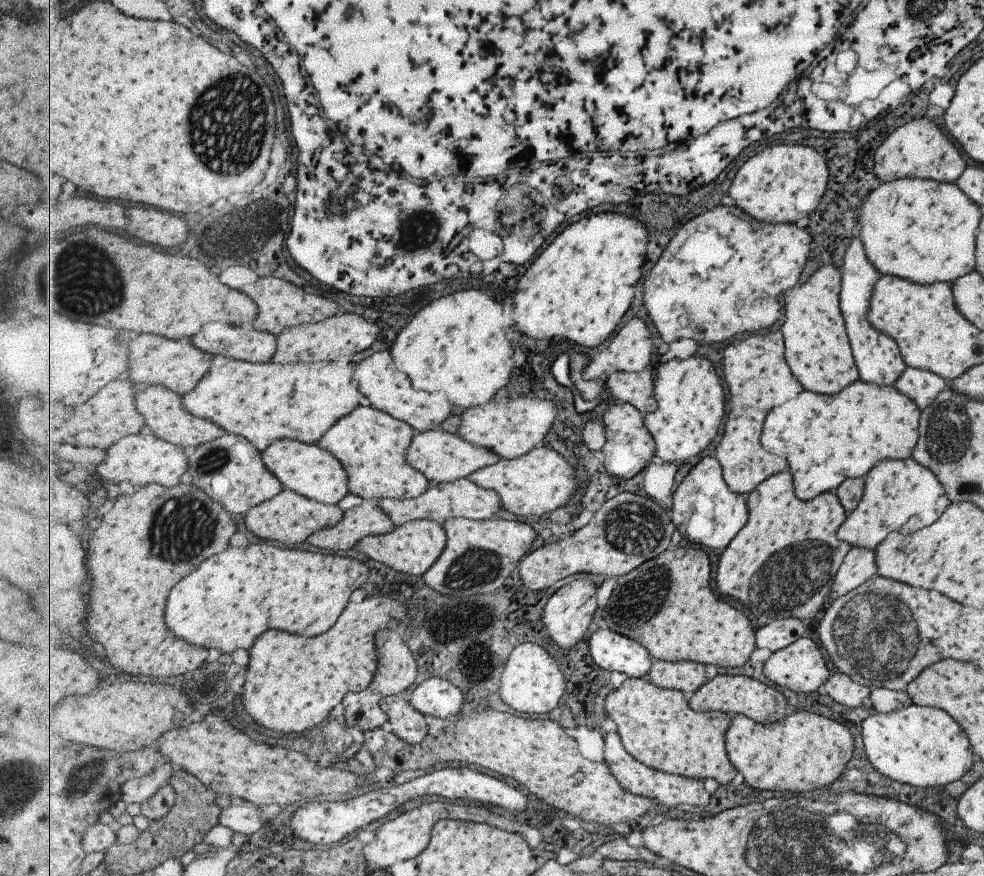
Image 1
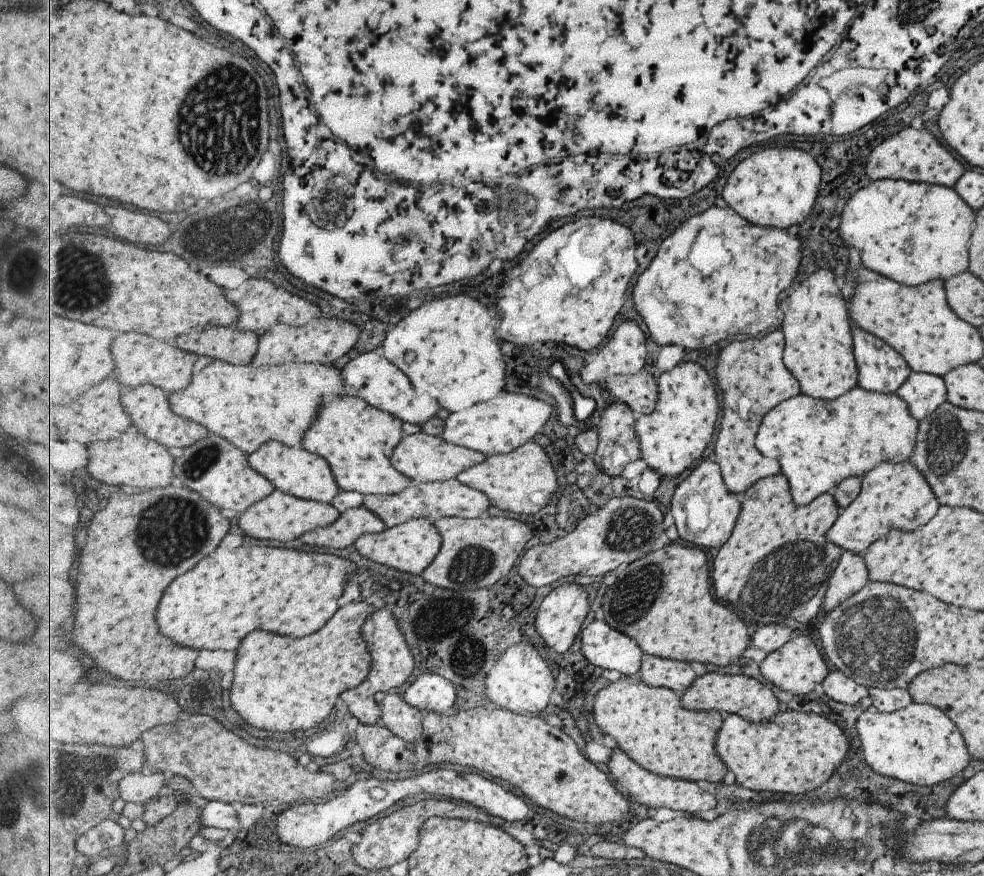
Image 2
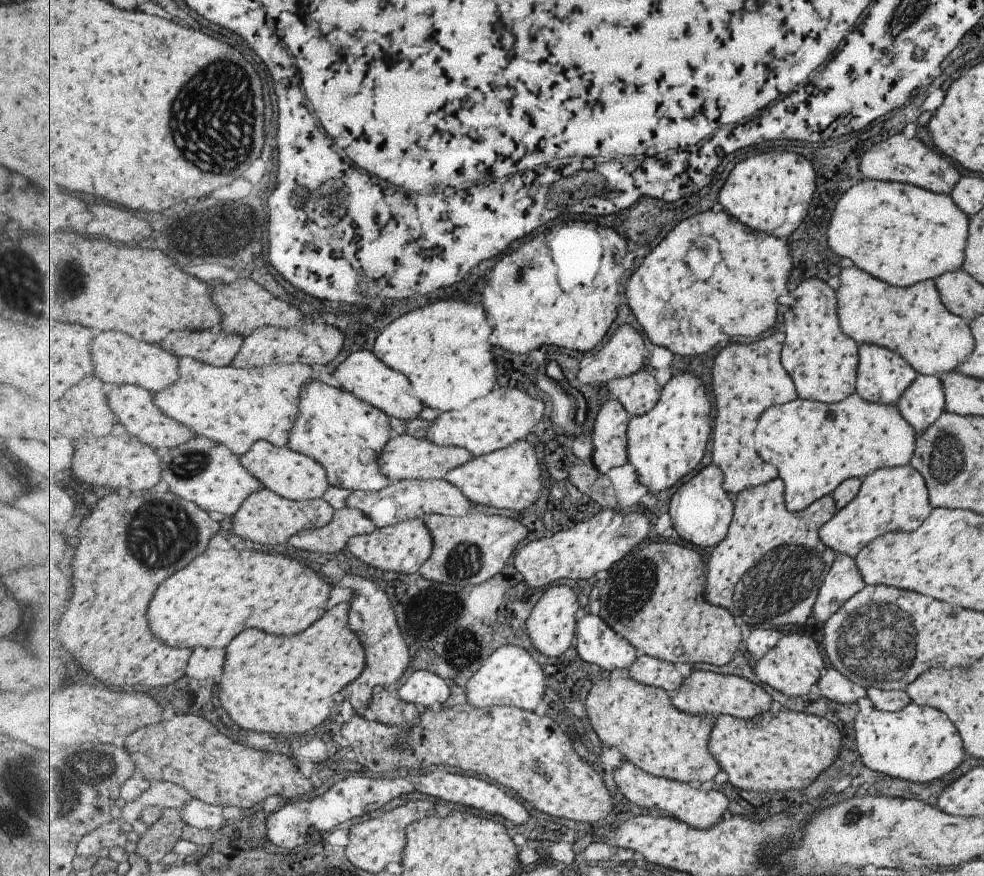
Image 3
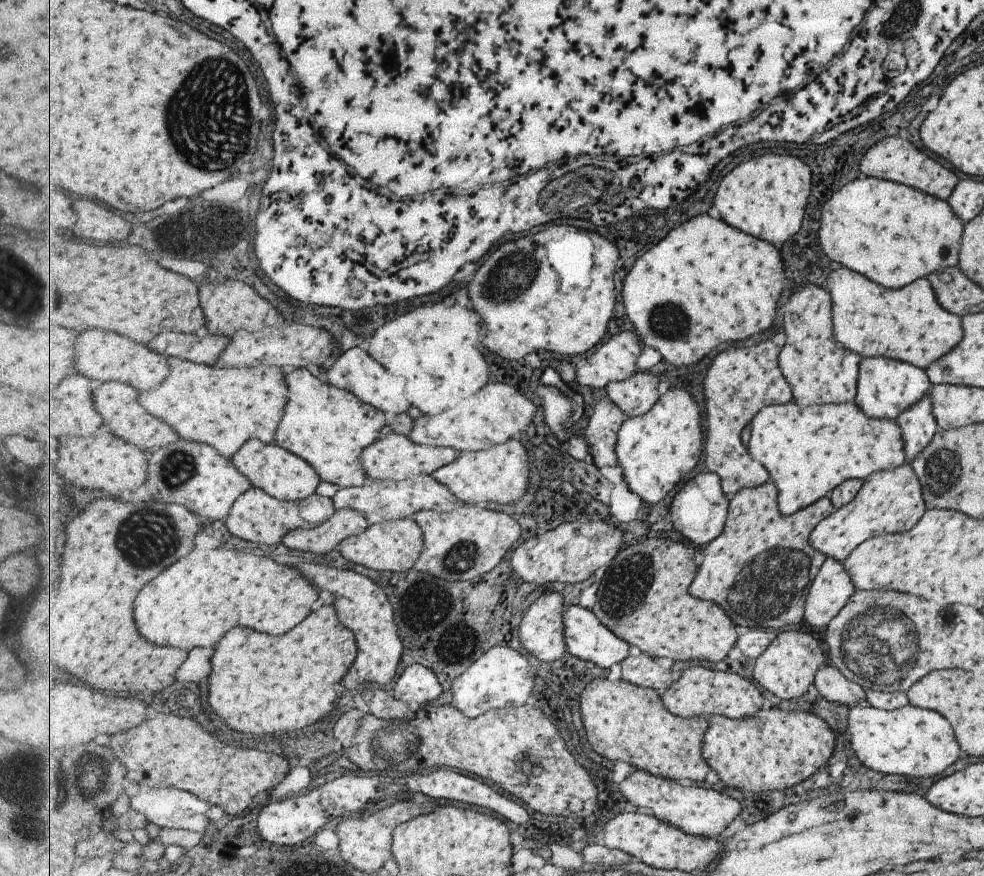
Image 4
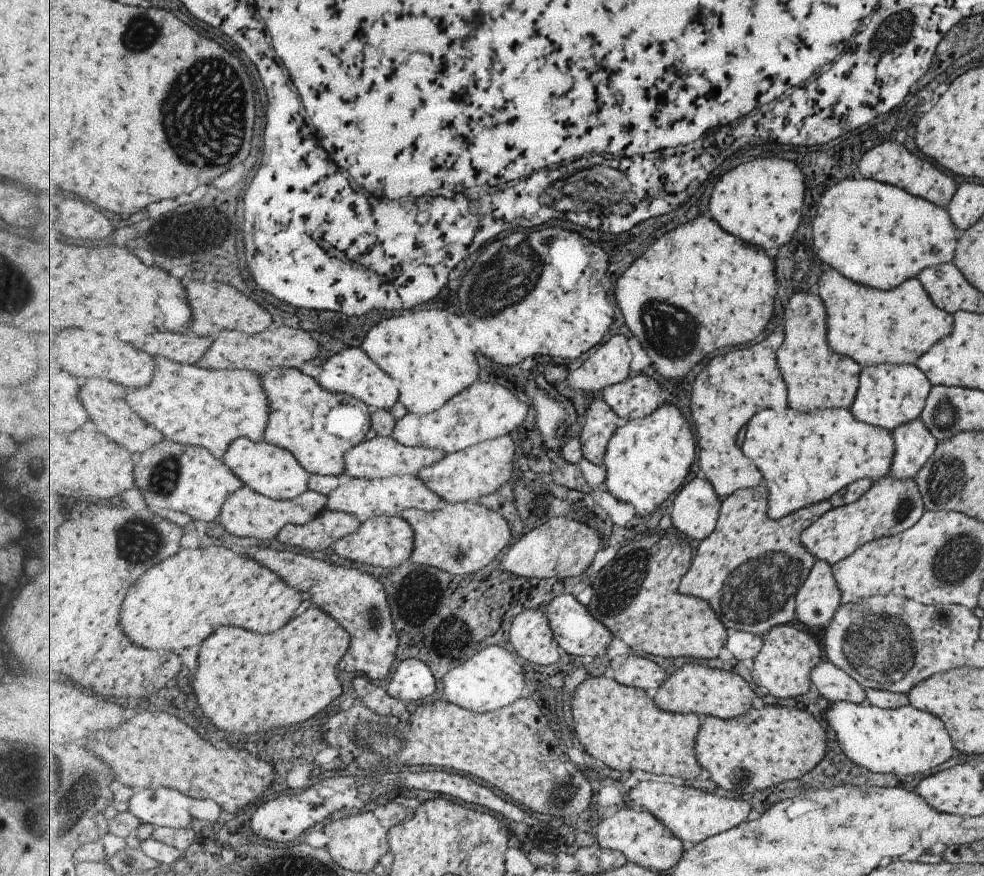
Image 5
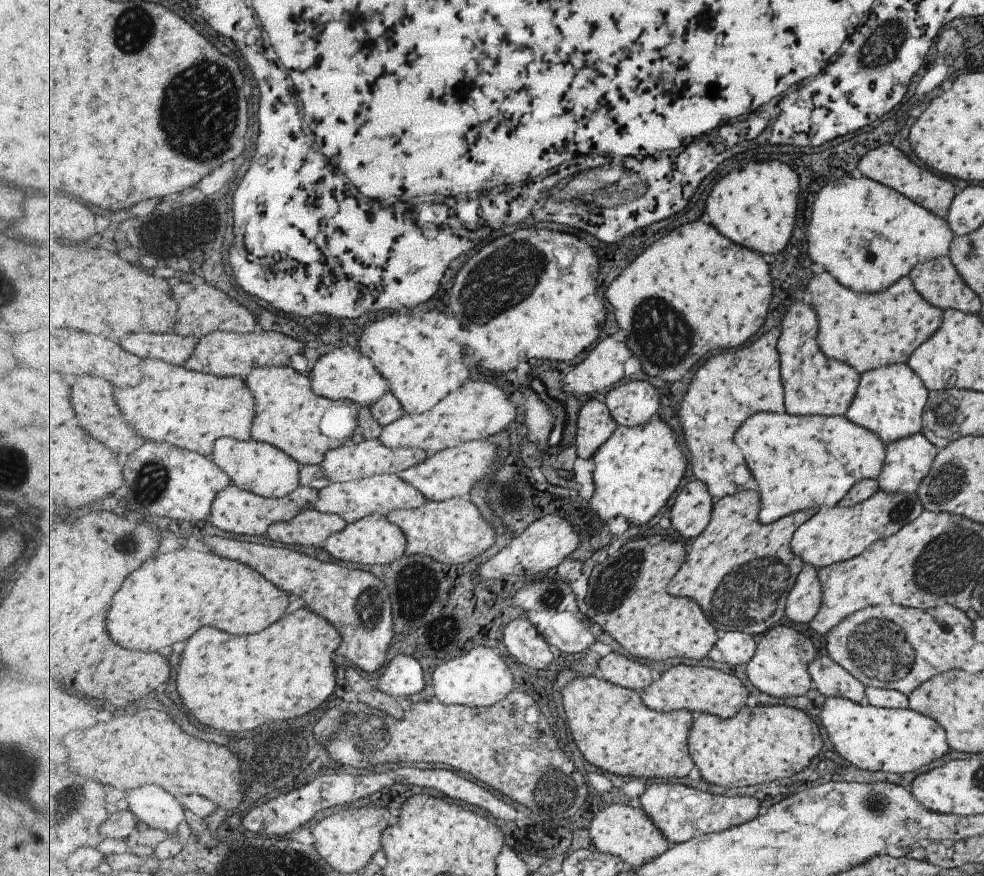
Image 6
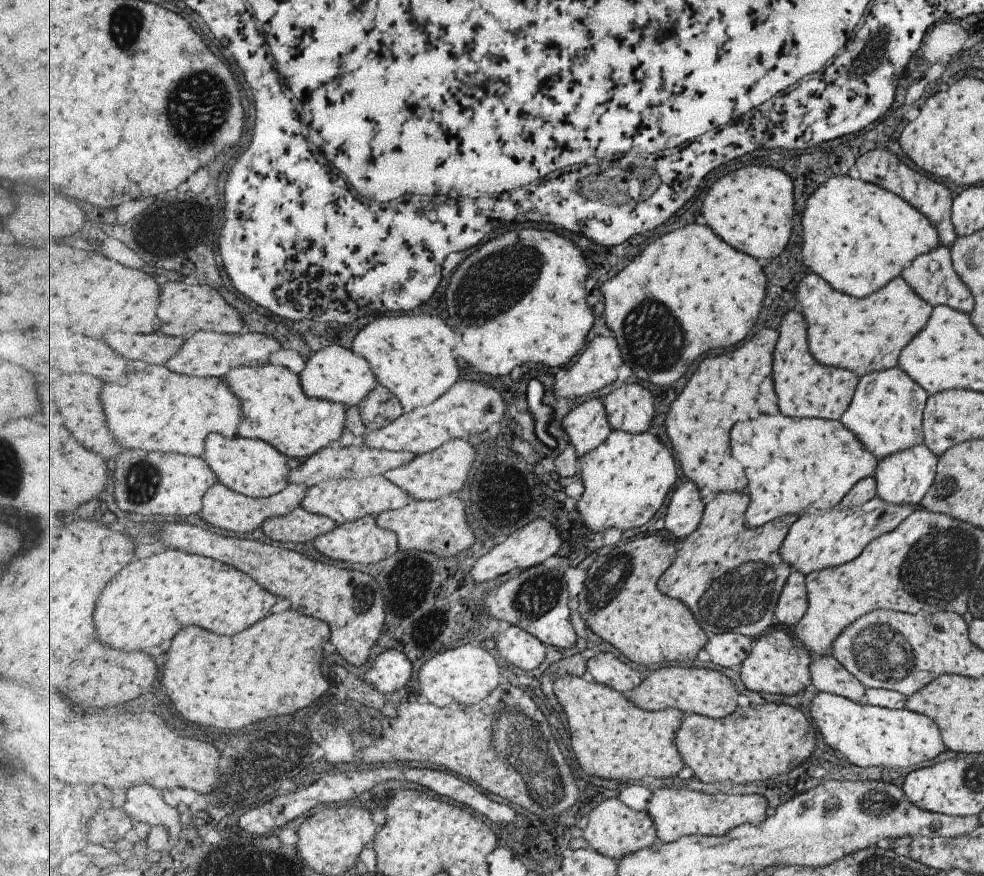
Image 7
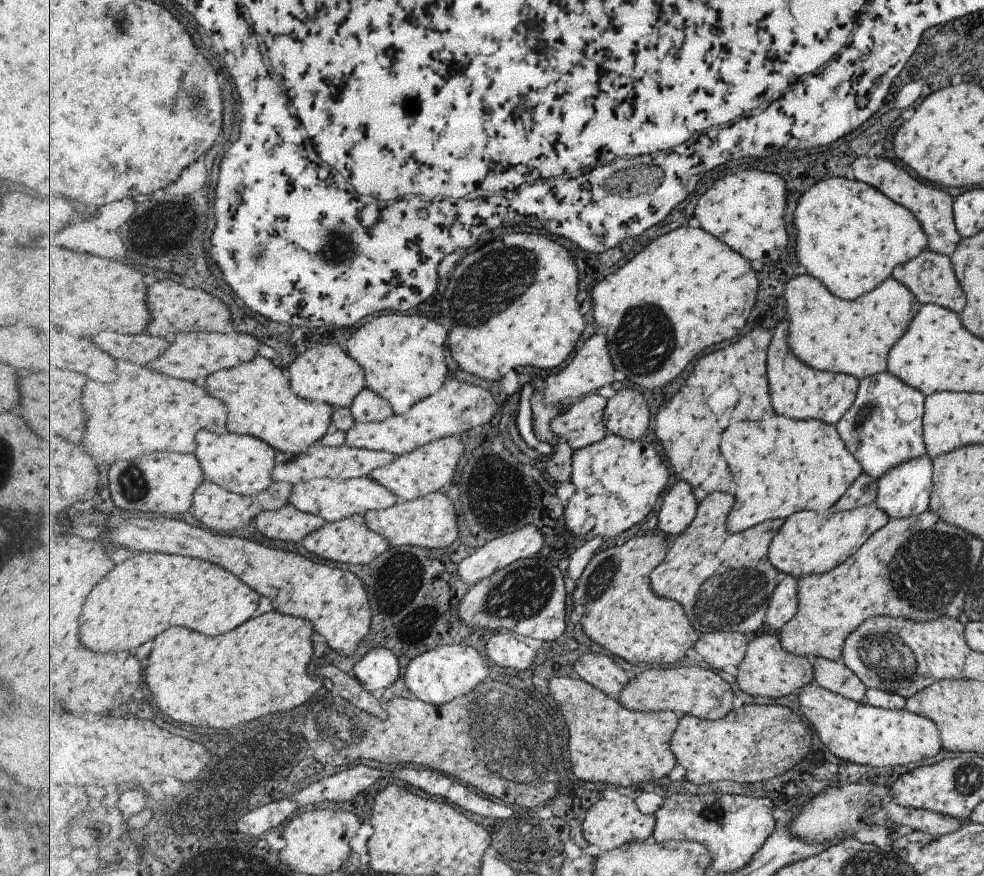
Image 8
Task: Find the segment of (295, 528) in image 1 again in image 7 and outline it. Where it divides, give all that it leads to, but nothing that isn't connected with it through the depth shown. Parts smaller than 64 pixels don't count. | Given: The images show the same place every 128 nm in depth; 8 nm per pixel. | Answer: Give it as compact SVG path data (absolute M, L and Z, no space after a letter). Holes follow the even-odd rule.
M219 483L215 484L211 490L207 490L206 497L203 498L203 510L199 516L215 528L230 530L237 532L237 534L249 534L257 528L262 528L263 520L267 520L267 518L293 514L293 510L302 506L309 490L311 487L307 484L290 483L283 492L275 496L251 498L238 491L231 490L231 487L225 486L223 483Z

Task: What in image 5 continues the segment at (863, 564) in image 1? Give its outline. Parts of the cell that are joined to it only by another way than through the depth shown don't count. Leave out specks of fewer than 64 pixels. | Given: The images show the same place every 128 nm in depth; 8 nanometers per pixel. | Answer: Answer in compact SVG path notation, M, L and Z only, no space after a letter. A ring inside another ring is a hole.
M820 559L815 560L805 585L795 598L797 620L809 629L813 626L825 627L841 608L839 604L841 591L833 578L831 565Z

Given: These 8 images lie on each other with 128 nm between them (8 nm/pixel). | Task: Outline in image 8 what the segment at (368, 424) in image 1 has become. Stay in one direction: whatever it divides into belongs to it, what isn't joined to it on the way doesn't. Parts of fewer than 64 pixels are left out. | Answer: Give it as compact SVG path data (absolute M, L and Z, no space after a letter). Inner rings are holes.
M259 355L255 360L237 368L211 374L207 380L207 390L211 390L215 398L223 398L223 402L227 402L227 410L231 410L230 433L256 436L281 453L294 457L305 454L333 430L337 408L301 398L292 390L291 378L287 376L287 370Z

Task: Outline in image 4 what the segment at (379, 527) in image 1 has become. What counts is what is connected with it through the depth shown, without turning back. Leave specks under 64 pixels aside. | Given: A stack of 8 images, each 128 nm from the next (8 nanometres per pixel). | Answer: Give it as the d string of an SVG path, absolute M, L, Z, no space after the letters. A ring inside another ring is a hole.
M342 509L315 528L292 529L281 544L289 551L324 555L337 550L348 537L362 534L369 526L369 522L357 510Z

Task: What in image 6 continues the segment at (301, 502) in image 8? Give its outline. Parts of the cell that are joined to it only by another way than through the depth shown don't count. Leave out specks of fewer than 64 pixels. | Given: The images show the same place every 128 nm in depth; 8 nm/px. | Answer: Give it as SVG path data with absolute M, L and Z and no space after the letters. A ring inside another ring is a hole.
M397 474L374 475L347 483L331 483L319 490L316 510L326 514L337 514L347 523L357 523L373 514L387 517L391 512L402 509L415 509L423 506L427 498L405 479Z

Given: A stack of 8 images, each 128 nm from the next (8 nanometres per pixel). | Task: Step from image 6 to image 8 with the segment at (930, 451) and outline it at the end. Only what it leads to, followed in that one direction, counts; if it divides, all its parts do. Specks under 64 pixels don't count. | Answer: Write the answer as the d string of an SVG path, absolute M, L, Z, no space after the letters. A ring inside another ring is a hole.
M927 454L911 458L907 462L901 462L878 478L876 497L873 503L878 507L878 510L883 510L889 519L919 516L921 512L928 510L932 474L931 458Z

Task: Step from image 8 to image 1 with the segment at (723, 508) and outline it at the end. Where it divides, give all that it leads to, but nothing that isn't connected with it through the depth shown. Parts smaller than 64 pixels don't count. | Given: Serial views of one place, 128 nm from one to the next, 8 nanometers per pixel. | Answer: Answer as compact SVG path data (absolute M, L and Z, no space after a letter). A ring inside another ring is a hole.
M783 472L764 481L747 495L747 500L750 520L721 554L717 568L717 589L725 596L737 599L750 610L769 614L773 620L795 617L816 621L821 604L829 597L833 576L841 568L851 548L847 542L838 538L838 530L847 517L838 495L827 491L805 501L797 494L791 472Z

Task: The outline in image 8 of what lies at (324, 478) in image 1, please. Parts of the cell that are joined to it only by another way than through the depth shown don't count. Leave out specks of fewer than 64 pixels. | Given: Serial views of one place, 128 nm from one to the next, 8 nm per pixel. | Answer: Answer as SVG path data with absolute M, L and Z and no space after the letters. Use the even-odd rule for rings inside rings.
M199 430L197 436L197 448L195 458L203 462L203 470L206 471L207 481L217 483L234 493L254 497L269 490L276 482L274 480L276 449L269 446L263 439L253 435L240 435L239 433L215 434L209 430Z

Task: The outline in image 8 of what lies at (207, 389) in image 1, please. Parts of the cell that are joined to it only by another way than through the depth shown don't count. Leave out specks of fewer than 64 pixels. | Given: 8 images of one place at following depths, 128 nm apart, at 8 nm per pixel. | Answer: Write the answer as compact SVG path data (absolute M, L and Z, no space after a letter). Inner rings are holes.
M121 362L121 364L119 364L119 380L113 382L113 384L101 384L101 382L93 382L93 380L87 382L87 390L83 392L83 408L87 410L87 418L91 418L91 422L87 422L87 438L85 438L85 442L83 442L83 448L85 448L91 456L103 458L105 462L133 460L133 458L137 458L137 456L145 456L145 454L153 454L153 452L165 452L165 450L167 450L167 452L183 452L183 454L191 452L191 454L193 454L195 448L197 448L195 436L197 436L199 430L213 430L213 432L217 432L217 434L225 434L228 431L227 428L225 428L225 424L227 424L227 408L225 408L225 404L223 404L221 400L209 396L203 386L197 386L197 384L187 382L187 380L169 378L169 376L163 376L163 374L159 374L159 372L153 372L153 370L143 368L143 366L129 364L129 362Z

